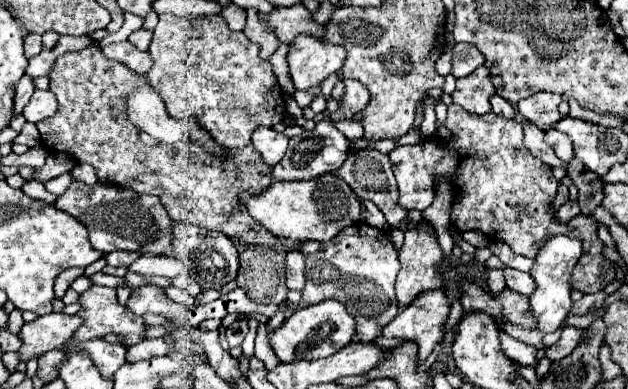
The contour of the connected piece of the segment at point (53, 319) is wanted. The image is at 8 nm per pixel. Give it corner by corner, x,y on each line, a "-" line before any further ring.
52,312
46,316
38,316
34,322
24,322
20,330
20,338
24,342
24,348
20,348
18,352
20,358
30,360
32,356
62,348
62,344
74,334
80,324
80,316
68,316
64,312

